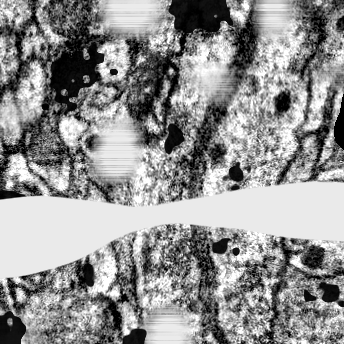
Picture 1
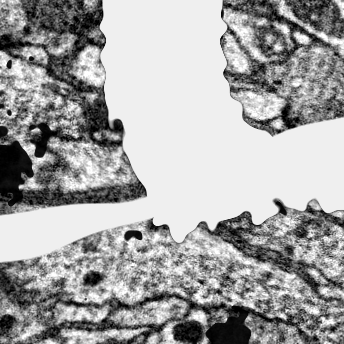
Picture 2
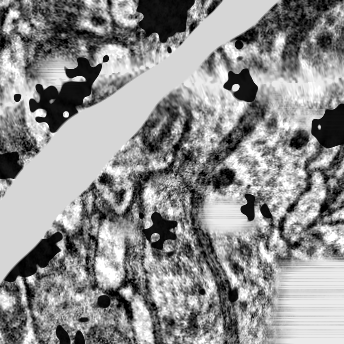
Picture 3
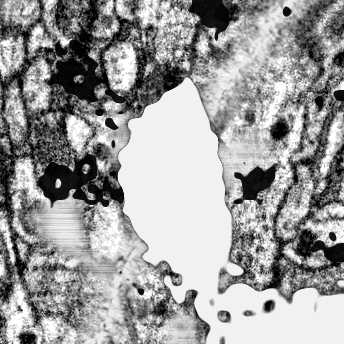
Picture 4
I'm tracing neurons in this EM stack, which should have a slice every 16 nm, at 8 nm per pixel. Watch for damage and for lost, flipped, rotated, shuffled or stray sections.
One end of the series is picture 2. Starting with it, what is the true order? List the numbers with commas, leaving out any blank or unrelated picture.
2, 1, 4, 3

